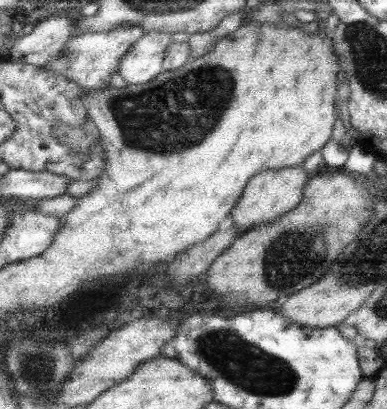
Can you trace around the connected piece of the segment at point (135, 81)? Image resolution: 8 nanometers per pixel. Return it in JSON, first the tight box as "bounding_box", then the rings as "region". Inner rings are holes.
{"bounding_box":[119,32,172,87],"region":[[[145,32],[131,47],[119,71],[129,87],[146,85],[163,73],[162,64],[169,45],[172,45],[172,34]]]}

